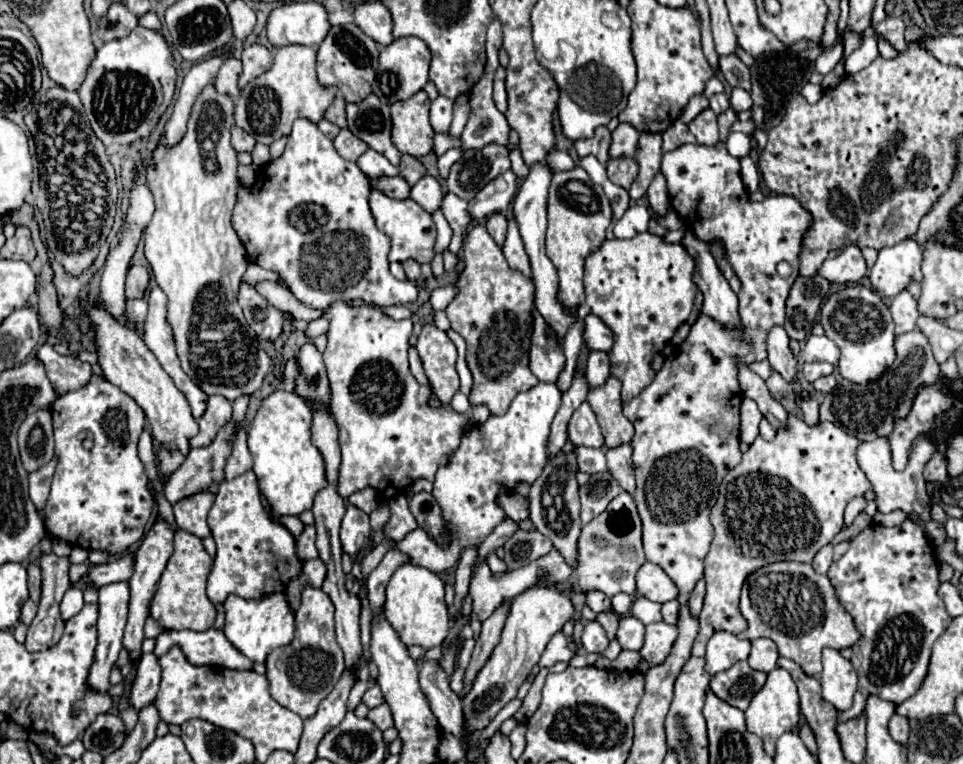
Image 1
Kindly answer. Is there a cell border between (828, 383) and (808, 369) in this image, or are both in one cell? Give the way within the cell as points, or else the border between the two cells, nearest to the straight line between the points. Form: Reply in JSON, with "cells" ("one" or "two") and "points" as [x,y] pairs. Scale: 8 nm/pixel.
{"cells":"two","points":[[810,385],[813,382],[815,382],[815,380],[818,380],[823,376],[828,376],[829,374],[835,373]]}

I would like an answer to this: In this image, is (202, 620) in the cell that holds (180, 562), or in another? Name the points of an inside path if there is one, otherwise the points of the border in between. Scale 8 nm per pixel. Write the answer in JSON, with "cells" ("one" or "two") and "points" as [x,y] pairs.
{"cells":"one","points":[[202,606]]}

